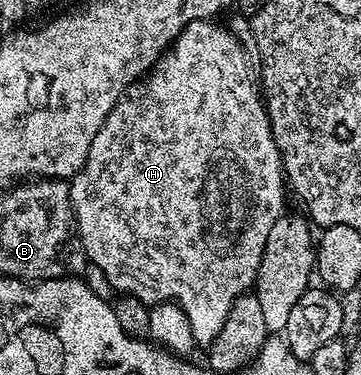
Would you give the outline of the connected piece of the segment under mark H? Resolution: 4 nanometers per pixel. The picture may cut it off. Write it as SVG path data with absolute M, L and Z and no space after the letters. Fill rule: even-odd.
M195 20L192 24L187 24L185 30L181 30L181 34L174 42L172 42L167 51L160 56L159 61L151 67L150 72L142 77L134 86L127 89L123 96L113 106L113 110L109 110L109 114L105 118L105 122L101 126L101 130L97 130L97 134L93 138L93 142L89 146L89 154L84 158L84 166L76 176L70 177L71 186L71 205L75 211L75 226L79 230L79 241L83 243L83 252L87 255L88 261L92 265L95 264L103 271L103 276L116 288L124 297L138 301L142 305L150 306L153 304L176 304L178 308L185 314L188 319L189 326L192 330L192 336L196 345L206 346L213 342L213 338L217 336L217 330L221 330L221 326L225 324L225 318L229 316L229 310L233 306L233 302L239 296L244 295L254 285L255 275L261 266L261 258L265 250L265 238L269 238L269 230L273 230L273 222L277 222L279 217L284 215L283 208L283 188L285 192L285 177L283 174L283 160L279 156L279 146L276 140L271 137L271 123L267 121L267 110L265 102L261 97L260 89L257 87L256 81L253 79L253 72L247 69L247 58L243 54L241 42L226 28L221 28L211 20Z

